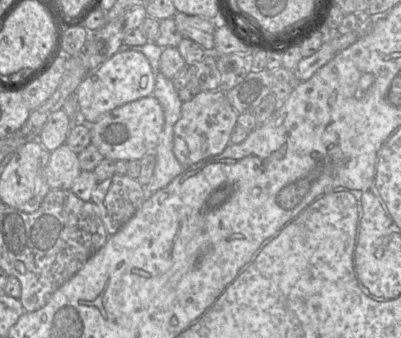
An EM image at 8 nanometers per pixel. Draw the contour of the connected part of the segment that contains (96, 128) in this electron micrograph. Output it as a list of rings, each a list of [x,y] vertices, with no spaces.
[[[147,96],[128,102],[104,114],[91,126],[91,144],[104,158],[112,160],[140,160],[147,153],[154,153],[164,126],[164,112],[159,101]]]

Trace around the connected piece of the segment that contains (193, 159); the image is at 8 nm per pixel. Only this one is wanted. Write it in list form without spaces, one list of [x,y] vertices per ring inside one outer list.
[[[220,89],[200,91],[191,100],[183,102],[180,118],[174,125],[173,152],[177,160],[182,166],[188,167],[221,154],[230,143],[230,135],[237,124],[237,117],[238,113],[229,103],[226,92]]]

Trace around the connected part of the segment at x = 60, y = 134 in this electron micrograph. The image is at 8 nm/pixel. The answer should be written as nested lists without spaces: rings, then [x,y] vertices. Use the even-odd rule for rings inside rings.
[[[60,109],[50,115],[38,136],[38,141],[49,152],[54,151],[65,143],[73,124],[86,124],[82,120],[80,110],[78,109],[74,121],[71,121],[68,115]]]

